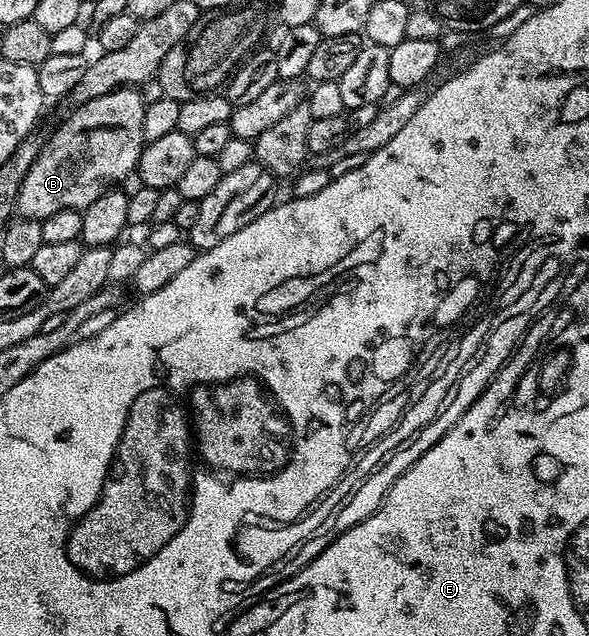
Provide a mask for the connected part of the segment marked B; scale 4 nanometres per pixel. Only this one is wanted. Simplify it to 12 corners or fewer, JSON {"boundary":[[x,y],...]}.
{"boundary":[[145,103],[74,106],[27,169],[16,214],[84,211],[137,169]]}

